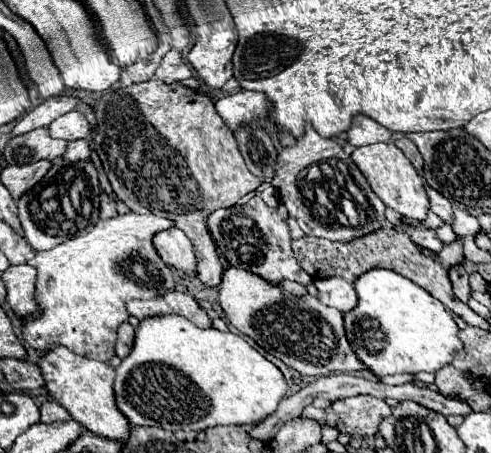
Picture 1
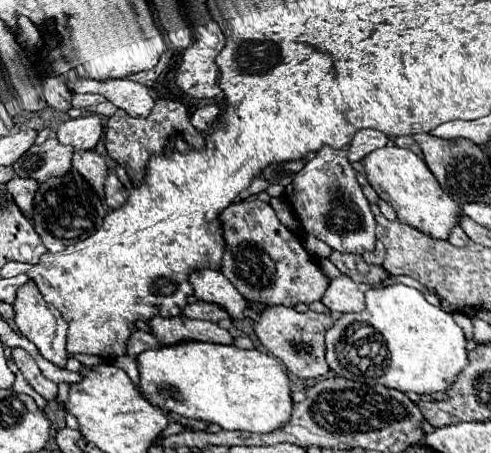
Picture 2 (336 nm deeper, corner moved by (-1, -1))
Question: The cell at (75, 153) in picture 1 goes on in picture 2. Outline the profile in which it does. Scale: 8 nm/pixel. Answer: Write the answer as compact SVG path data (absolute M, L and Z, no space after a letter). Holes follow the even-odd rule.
M76 150L74 158L72 158L72 168L76 168L94 188L94 192L98 192L100 200L104 200L104 178L106 178L106 162L100 154L96 154L94 150Z

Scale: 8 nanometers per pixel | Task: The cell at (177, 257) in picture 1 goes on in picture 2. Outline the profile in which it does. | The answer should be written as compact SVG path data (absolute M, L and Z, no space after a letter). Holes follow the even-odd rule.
M202 268L190 274L190 284L198 300L218 304L224 308L232 320L244 320L248 308L246 298L232 286L232 282L218 270Z

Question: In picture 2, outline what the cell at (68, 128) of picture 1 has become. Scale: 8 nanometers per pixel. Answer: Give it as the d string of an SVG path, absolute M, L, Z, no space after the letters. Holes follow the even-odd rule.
M98 114L66 120L58 126L58 140L76 150L92 150L102 136L102 120Z

